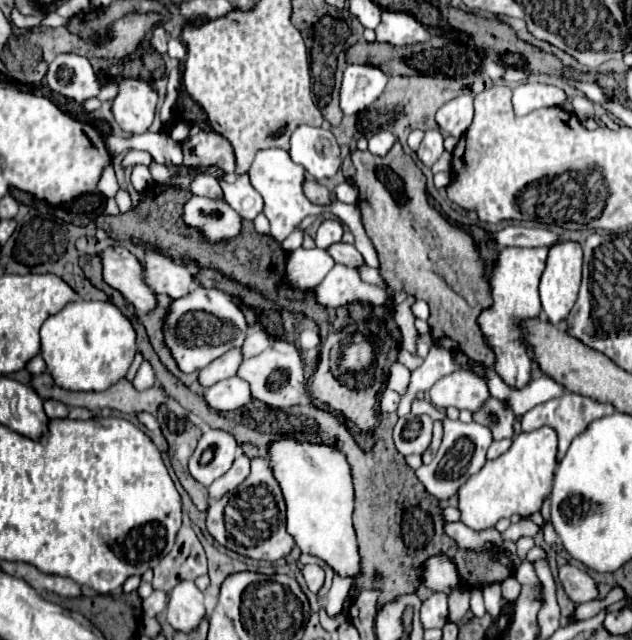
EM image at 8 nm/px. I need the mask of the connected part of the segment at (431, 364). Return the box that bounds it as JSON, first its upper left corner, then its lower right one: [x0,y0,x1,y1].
[398,345,486,417]

